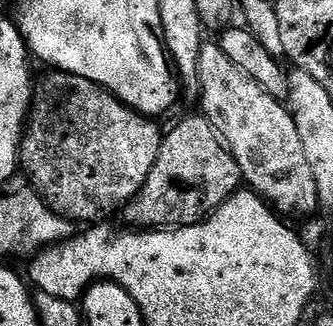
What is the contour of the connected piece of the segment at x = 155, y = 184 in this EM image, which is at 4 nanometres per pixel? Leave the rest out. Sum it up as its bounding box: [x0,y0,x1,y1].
[124,113,243,229]

